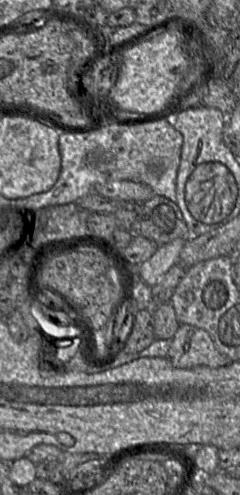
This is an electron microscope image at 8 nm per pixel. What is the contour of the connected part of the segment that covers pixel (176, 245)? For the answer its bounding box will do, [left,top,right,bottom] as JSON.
[140,238,187,287]

